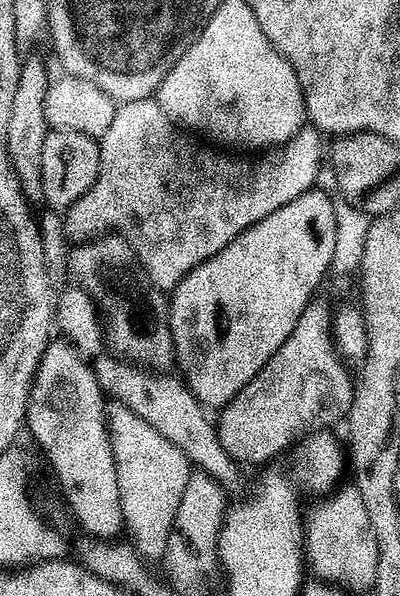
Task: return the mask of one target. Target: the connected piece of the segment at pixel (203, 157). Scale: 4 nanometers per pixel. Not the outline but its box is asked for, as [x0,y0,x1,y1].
[64,99,324,290]

